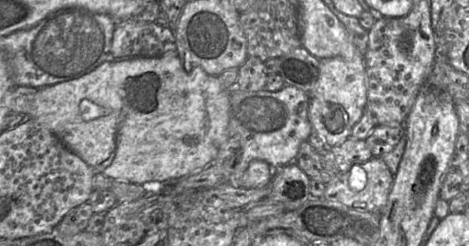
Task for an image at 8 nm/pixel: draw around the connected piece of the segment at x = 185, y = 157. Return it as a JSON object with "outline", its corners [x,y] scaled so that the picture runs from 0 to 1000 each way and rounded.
{"outline":[[[373,203],[339,232],[228,244],[175,313],[85,358],[77,378],[60,480],[79,488],[109,528],[130,581],[175,642],[198,687],[203,707],[220,707],[235,728],[301,748],[313,772],[320,772],[320,756],[369,748],[456,659],[467,606],[488,561],[488,443],[488,362],[475,346],[467,313],[439,297],[426,268],[414,268],[405,289],[399,289]]]}

